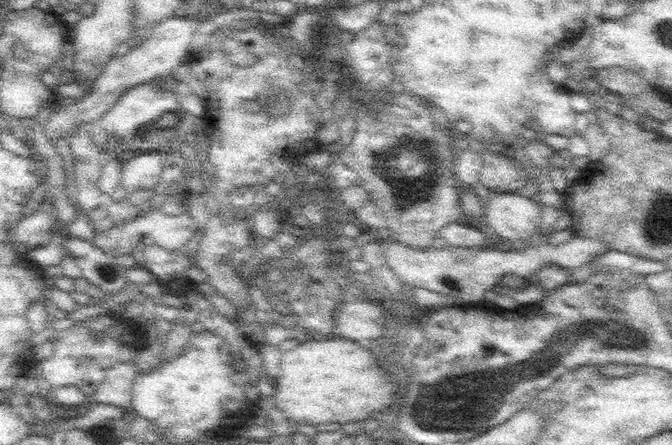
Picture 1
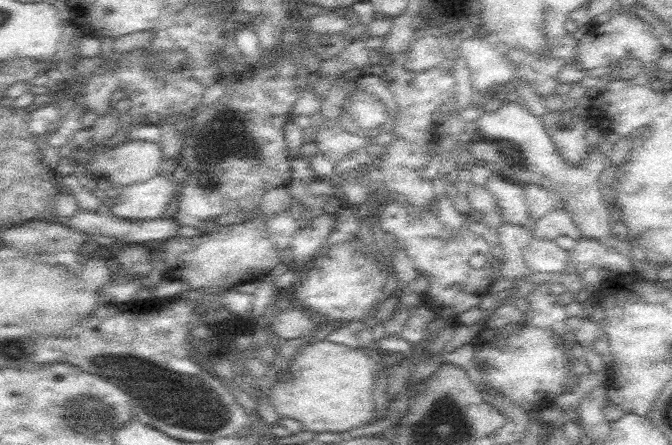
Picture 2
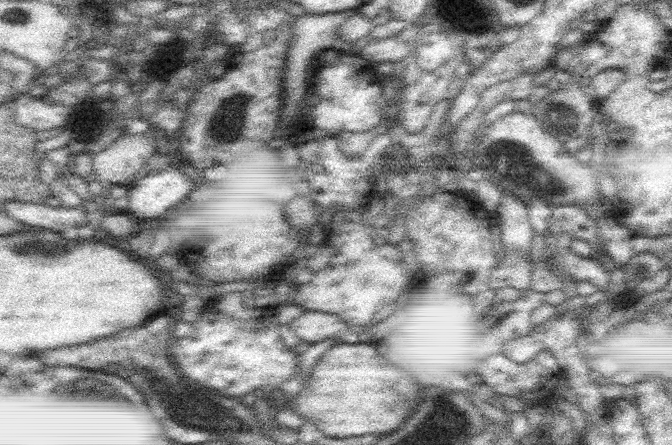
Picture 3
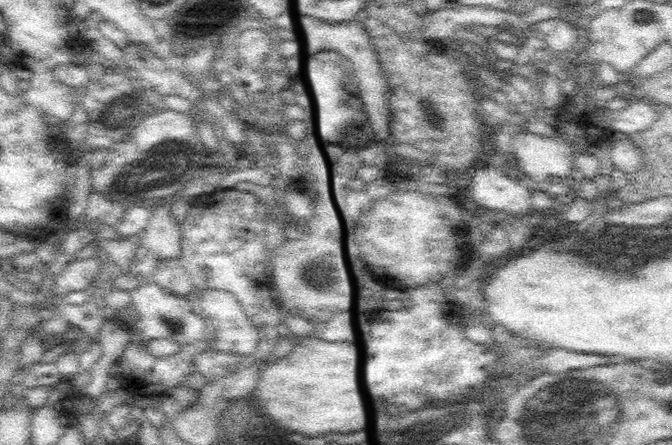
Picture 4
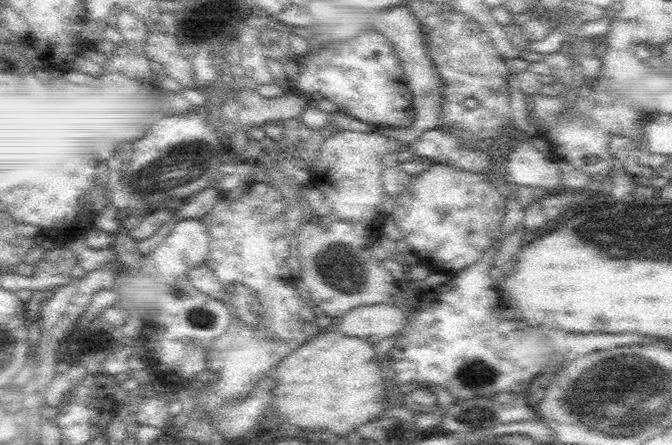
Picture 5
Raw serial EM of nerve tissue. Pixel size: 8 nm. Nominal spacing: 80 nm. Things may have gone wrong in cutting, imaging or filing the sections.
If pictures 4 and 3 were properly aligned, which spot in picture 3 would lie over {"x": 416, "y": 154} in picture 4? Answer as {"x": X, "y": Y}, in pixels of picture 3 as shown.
{"x": 247, "y": 152}

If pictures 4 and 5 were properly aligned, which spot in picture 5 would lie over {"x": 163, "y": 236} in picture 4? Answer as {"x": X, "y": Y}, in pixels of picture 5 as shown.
{"x": 190, "y": 232}

